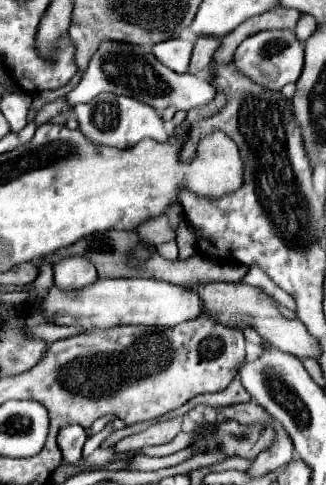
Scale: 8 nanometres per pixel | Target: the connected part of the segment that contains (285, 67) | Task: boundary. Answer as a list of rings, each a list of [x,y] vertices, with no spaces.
[[[264,30],[248,36],[234,52],[234,64],[238,72],[246,74],[252,82],[266,86],[268,90],[280,90],[282,86],[296,82],[304,66],[304,48],[290,30]]]

